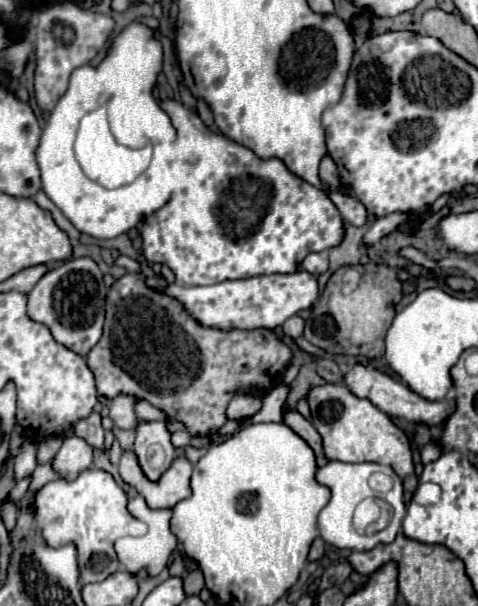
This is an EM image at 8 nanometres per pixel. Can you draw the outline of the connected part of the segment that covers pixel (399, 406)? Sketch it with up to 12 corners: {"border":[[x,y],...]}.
{"border":[[353,364],[345,386],[389,416],[439,426],[451,400],[429,402],[391,376]]}

